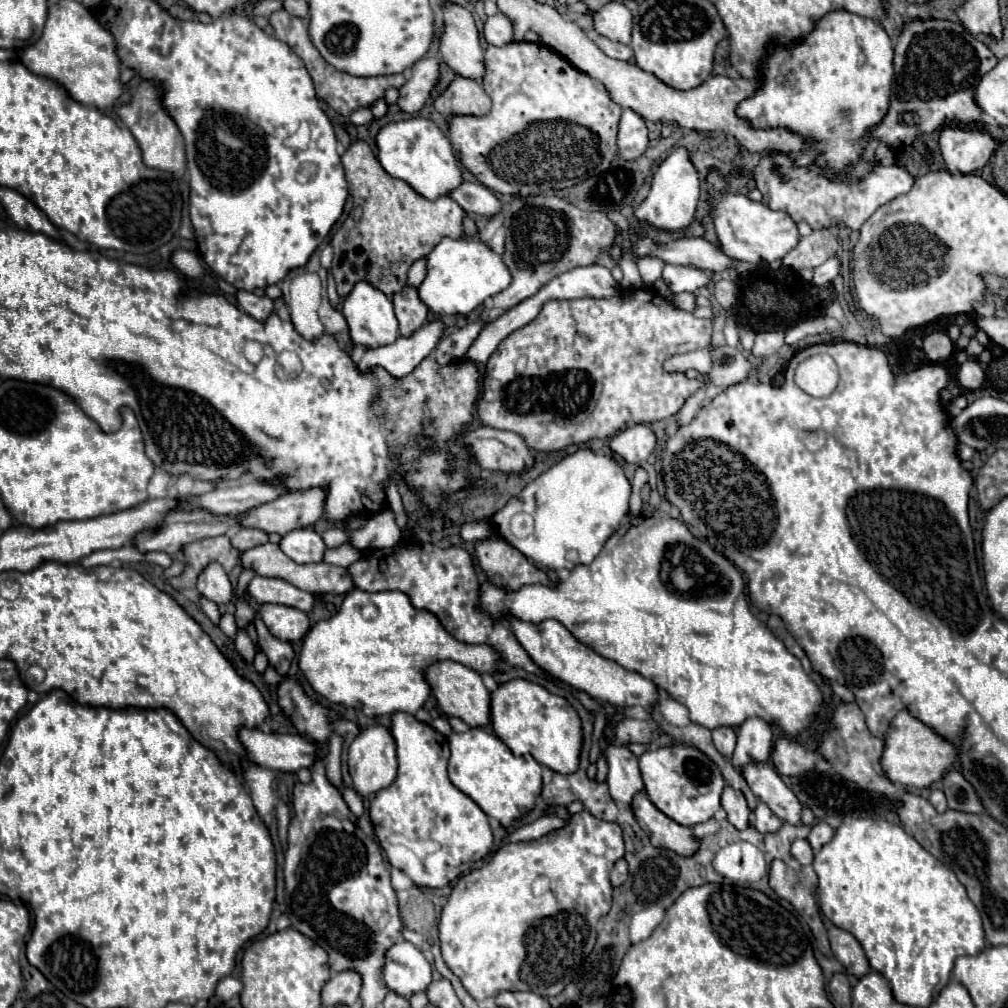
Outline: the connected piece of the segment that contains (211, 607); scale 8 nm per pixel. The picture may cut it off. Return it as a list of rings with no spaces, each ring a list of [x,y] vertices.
[[[199,597],[199,605],[201,605],[201,609],[203,609],[203,613],[215,623],[215,625],[219,625],[219,621],[221,621],[221,613],[219,613],[219,607],[213,603],[213,601],[209,601],[209,599],[205,599],[205,597]]]

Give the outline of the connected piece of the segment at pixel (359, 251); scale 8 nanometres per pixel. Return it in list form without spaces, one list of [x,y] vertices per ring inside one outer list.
[[[365,141],[353,143],[341,161],[349,193],[353,195],[353,209],[331,239],[335,251],[331,271],[337,283],[337,293],[347,297],[355,283],[367,281],[391,297],[395,291],[405,287],[407,269],[415,263],[415,259],[425,257],[441,241],[441,237],[463,237],[465,211],[449,197],[429,201],[409,183],[387,175]]]

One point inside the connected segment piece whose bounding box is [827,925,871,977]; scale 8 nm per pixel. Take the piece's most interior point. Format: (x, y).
(846, 949)

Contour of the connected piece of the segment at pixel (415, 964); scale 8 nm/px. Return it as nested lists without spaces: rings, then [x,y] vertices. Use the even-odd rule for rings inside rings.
[[[399,941],[387,951],[383,973],[387,987],[405,997],[425,991],[431,983],[431,963],[409,941]]]

